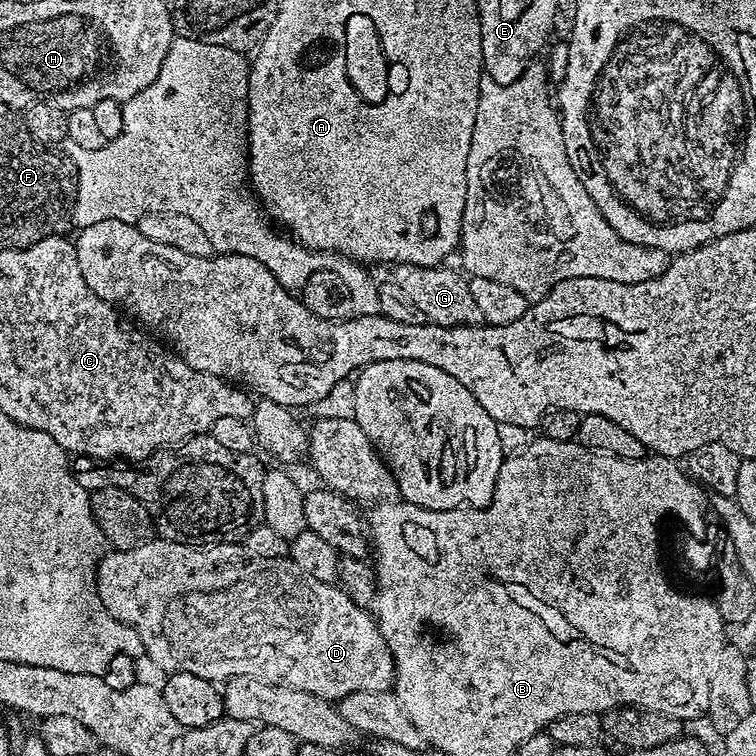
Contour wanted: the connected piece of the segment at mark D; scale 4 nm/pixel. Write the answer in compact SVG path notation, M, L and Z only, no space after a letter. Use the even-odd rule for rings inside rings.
M151 538L144 544L136 545L125 552L109 551L101 556L94 573L96 593L100 596L102 606L125 629L133 628L144 652L164 671L164 674L185 672L198 674L198 678L206 678L213 682L227 682L235 676L254 678L262 682L270 682L278 686L286 686L290 690L302 690L306 694L314 694L329 702L338 702L346 698L346 694L358 694L360 690L387 692L393 687L396 679L394 658L390 654L390 646L386 646L386 638L382 638L380 627L376 625L373 613L368 608L359 608L347 596L343 588L336 584L318 582L318 578L310 578L302 574L292 565L291 560L275 560L274 558L250 558L245 556L239 543L210 544L203 548L195 548L189 544L175 544L169 540Z

